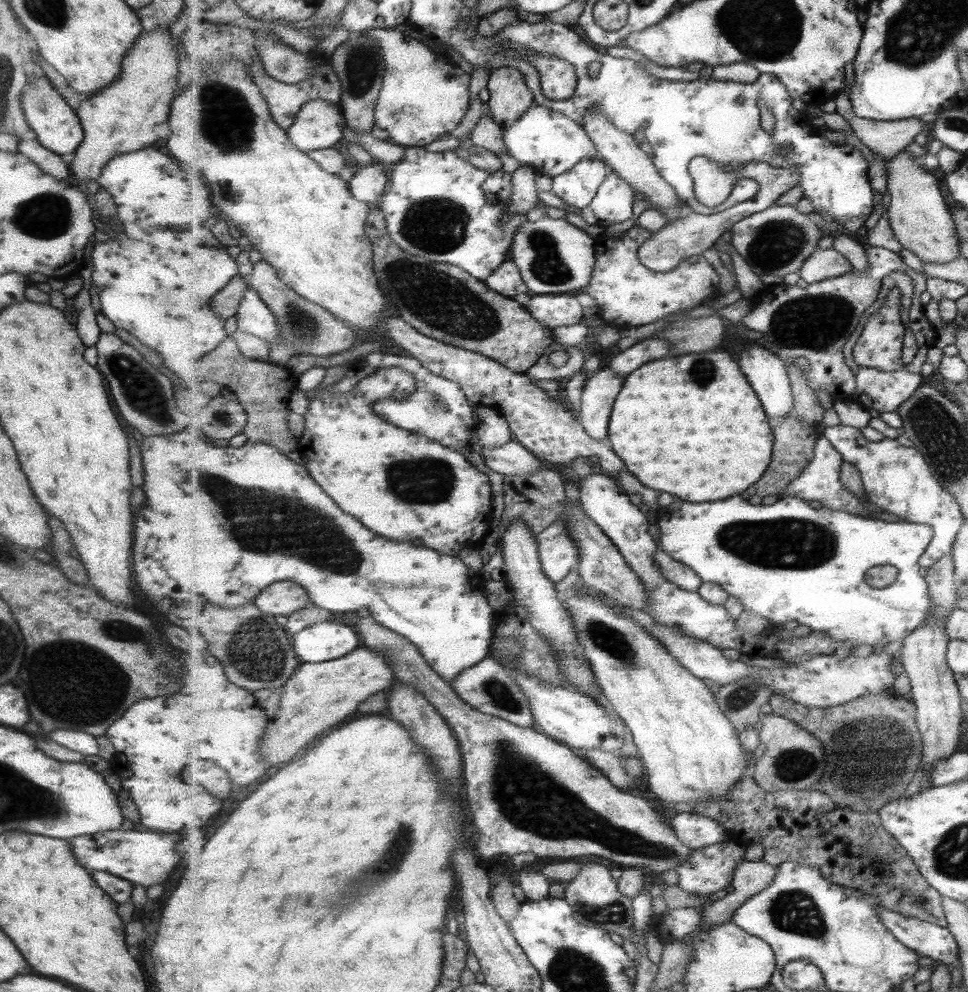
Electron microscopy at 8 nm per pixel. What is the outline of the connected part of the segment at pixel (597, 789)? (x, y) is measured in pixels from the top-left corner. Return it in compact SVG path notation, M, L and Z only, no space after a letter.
M355 612L341 614L341 622L353 622L361 630L359 636L365 646L374 648L387 660L396 678L401 682L415 685L430 700L431 706L447 719L454 728L459 744L463 744L463 762L467 764L467 798L471 804L475 826L479 828L479 852L485 858L497 854L508 855L532 853L541 858L575 858L597 856L619 863L622 868L641 867L655 872L676 870L682 862L690 859L697 849L683 844L676 835L672 824L661 813L653 810L647 799L639 793L625 792L615 786L591 763L573 754L563 742L536 730L523 728L499 716L492 716L472 708L463 700L438 672L426 661L424 654L409 639L392 632L377 620L359 618Z

